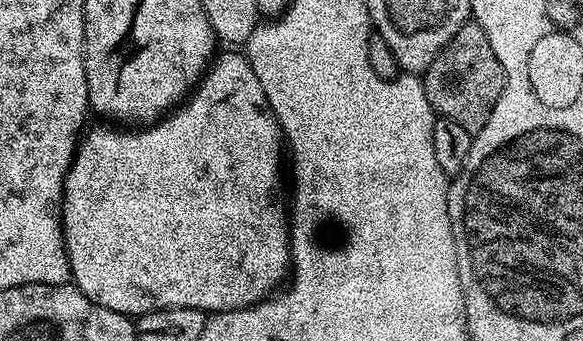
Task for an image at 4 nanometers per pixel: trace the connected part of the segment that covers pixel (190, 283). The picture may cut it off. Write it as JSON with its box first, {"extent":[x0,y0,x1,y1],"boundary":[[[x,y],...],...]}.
{"extent":[61,53,289,316],"boundary":[[[244,53],[220,54],[210,61],[209,69],[187,101],[158,118],[156,122],[141,129],[118,128],[113,124],[90,125],[77,143],[73,163],[65,174],[65,195],[61,201],[61,228],[65,232],[65,251],[69,257],[71,282],[83,292],[83,296],[89,298],[90,302],[98,302],[103,308],[111,308],[111,312],[130,316],[140,316],[152,310],[167,308],[235,312],[244,306],[251,306],[255,302],[260,302],[266,293],[264,282],[268,280],[269,274],[265,271],[265,246],[285,248],[289,245],[287,206],[286,203],[285,206],[281,203],[281,158],[283,162],[281,125],[277,123],[277,117],[267,104],[263,84],[259,84],[259,76],[255,76]]]}

